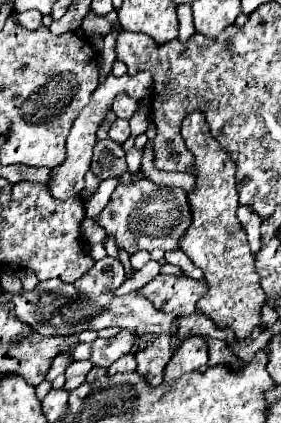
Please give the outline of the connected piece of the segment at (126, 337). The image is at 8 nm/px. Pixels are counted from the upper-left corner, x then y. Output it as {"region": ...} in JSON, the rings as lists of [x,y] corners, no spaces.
{"region":[[[122,330],[116,338],[104,340],[104,338],[96,338],[90,346],[92,346],[92,356],[90,362],[94,366],[104,366],[108,368],[112,362],[116,362],[120,356],[128,354],[130,348],[134,344],[134,332],[130,330]]]}

